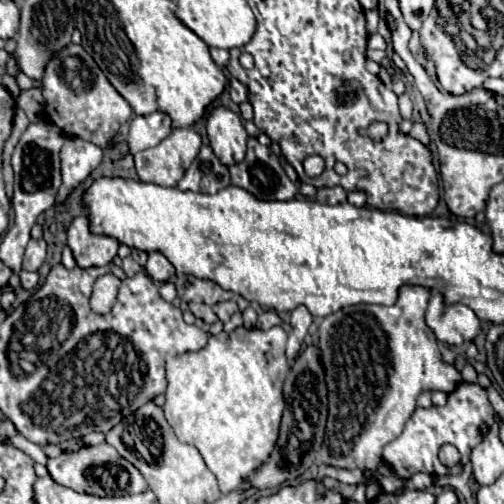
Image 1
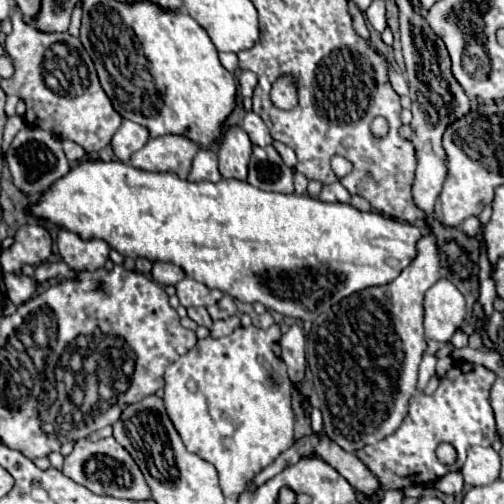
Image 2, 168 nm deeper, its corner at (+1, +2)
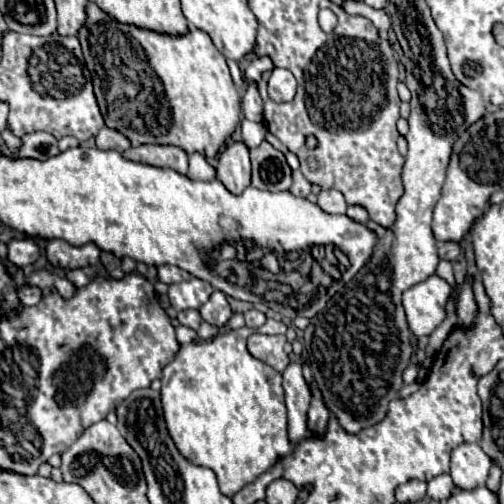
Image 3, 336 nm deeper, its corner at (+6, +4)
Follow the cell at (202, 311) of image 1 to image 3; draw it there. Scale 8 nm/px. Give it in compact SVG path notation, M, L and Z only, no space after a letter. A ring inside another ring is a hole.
M182 310L182 312L178 312L178 320L182 326L190 326L194 330L198 330L198 326L202 322L198 310Z

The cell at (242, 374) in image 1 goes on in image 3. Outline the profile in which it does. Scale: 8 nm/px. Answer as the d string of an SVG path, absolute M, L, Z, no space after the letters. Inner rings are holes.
M268 318L266 324L260 326L260 328L248 328L248 326L244 326L244 328L238 328L238 330L230 330L230 332L226 332L226 334L220 334L220 336L208 340L208 342L184 344L184 346L180 348L180 352L176 354L176 358L174 358L174 360L164 368L164 372L162 372L162 390L160 390L160 392L162 392L164 418L166 418L168 432L170 432L172 440L174 440L174 444L176 444L176 448L180 450L180 454L182 454L186 460L190 460L190 462L194 462L194 464L198 464L198 466L208 466L208 468L212 468L214 474L216 474L216 478L218 478L220 492L226 494L226 496L230 496L230 498L232 498L240 488L244 488L246 484L254 482L260 474L264 474L264 472L266 472L270 466L274 466L280 458L284 458L286 454L292 452L292 444L290 444L290 438L288 438L288 432L286 432L288 418L286 418L286 406L284 406L282 374L276 372L272 366L264 364L262 360L256 360L256 358L248 352L248 348L246 348L248 338L250 338L252 334L256 334L256 332L286 332L286 326L284 326L282 322L278 322L278 320Z

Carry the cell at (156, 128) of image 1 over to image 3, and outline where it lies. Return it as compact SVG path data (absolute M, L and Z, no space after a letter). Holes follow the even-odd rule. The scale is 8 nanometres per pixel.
M102 128L96 136L96 146L100 150L116 150L116 152L124 152L126 148L130 148L130 140L120 134L118 130L110 130L110 128Z

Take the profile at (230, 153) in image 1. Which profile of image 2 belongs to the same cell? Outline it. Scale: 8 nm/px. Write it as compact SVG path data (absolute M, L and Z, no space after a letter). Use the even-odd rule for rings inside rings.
M231 126L219 146L219 172L223 178L247 180L247 166L251 158L251 140L245 130Z

